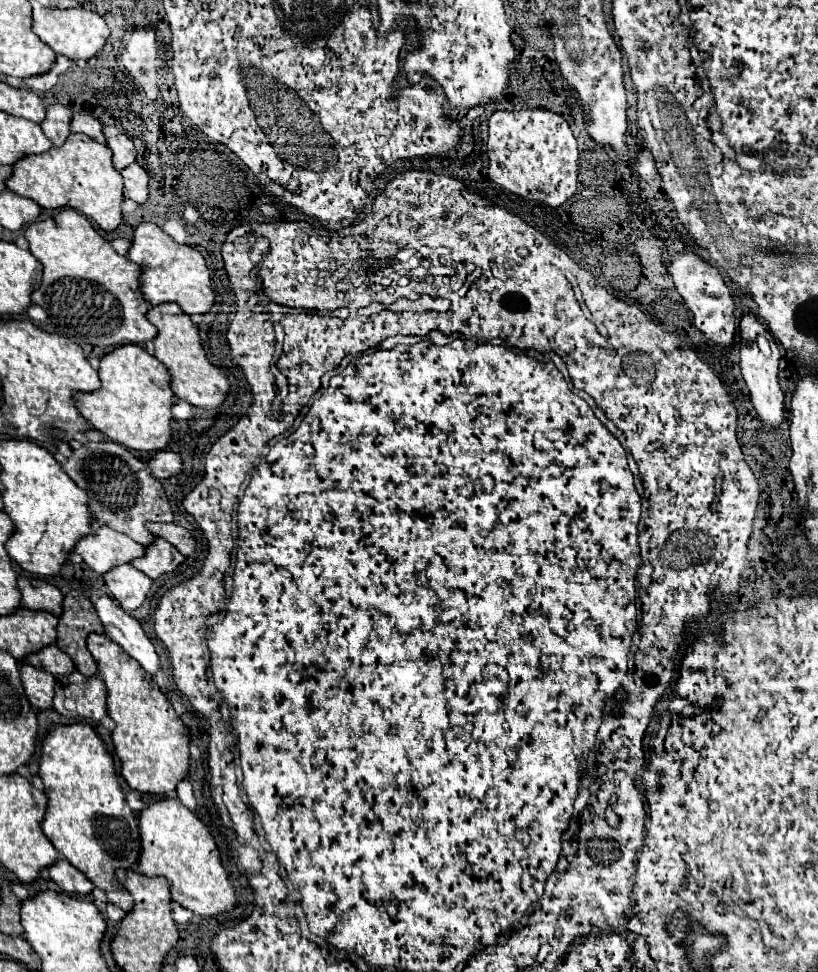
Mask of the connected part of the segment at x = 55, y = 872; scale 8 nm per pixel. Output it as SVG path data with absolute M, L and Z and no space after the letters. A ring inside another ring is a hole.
M58 860L52 866L48 866L50 878L68 894L88 894L92 892L94 884L68 860Z

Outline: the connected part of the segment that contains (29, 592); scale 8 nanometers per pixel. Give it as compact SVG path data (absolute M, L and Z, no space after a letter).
M18 578L18 588L22 594L22 606L26 608L46 608L52 614L60 614L62 608L62 592L42 580L42 578Z

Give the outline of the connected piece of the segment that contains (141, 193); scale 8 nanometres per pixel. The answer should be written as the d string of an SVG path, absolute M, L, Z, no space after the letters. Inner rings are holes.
M134 162L122 170L124 176L124 196L144 204L148 198L148 174Z

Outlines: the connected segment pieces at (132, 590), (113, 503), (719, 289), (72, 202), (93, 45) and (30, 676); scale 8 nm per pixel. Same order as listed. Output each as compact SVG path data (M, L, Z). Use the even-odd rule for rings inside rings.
M120 564L112 570L108 570L104 574L104 582L106 582L110 594L114 596L114 600L128 614L144 602L148 590L152 586L152 580L130 564Z
M88 440L82 448L72 450L64 464L60 464L70 480L86 490L90 502L88 508L106 526L128 534L138 544L150 544L154 536L146 530L146 522L172 522L172 510L166 492L158 478L154 478L146 464L136 458L128 448L116 442L92 442Z
M682 254L676 256L670 264L670 274L674 278L674 286L678 294L684 298L686 306L694 314L694 326L712 342L716 342L722 348L734 346L734 334L736 334L736 318L734 318L734 302L730 296L730 290L726 288L720 272L700 260L694 254Z
M70 134L62 146L50 148L50 152L16 160L12 176L6 180L6 188L38 202L42 208L74 208L102 230L110 232L122 222L122 176L114 170L110 158L112 152L108 146L82 134Z
M40 4L32 7L32 30L40 36L42 42L46 42L56 54L62 54L70 60L88 60L96 56L96 52L102 50L106 44L110 30L102 16L96 12L84 10L84 8L72 8L72 10L58 10L58 8L44 8Z
M30 664L20 666L20 680L26 692L26 698L36 708L50 708L54 698L54 676L50 672L42 672Z

